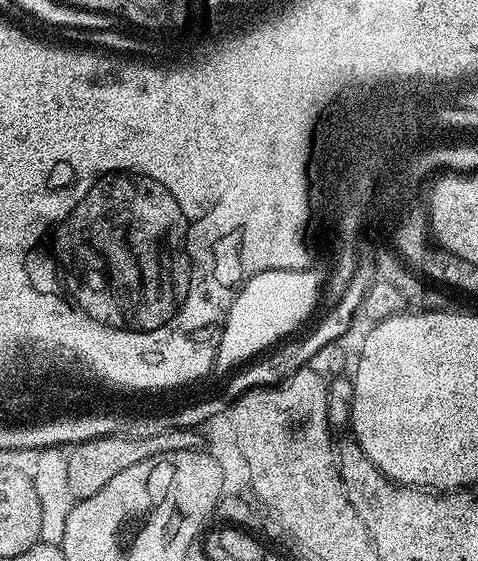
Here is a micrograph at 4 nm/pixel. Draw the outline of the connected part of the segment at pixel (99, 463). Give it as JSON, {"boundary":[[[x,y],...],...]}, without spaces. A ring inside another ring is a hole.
{"boundary":[[[174,428],[152,436],[103,436],[95,437],[92,440],[82,441],[79,444],[70,445],[67,452],[67,481],[69,491],[73,498],[84,500],[93,498],[101,486],[107,485],[116,474],[129,466],[137,466],[145,458],[160,456],[162,452],[180,452],[181,450],[195,450],[200,447],[201,436],[198,431],[192,428]]]}

